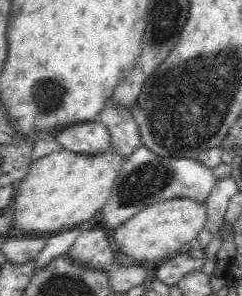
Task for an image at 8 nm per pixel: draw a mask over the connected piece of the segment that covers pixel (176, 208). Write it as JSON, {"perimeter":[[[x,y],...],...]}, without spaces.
{"perimeter":[[[169,198],[147,205],[137,214],[120,224],[113,232],[119,250],[137,262],[151,262],[156,265],[174,257],[183,244],[193,240],[206,227],[207,205],[205,200],[192,198]]]}

